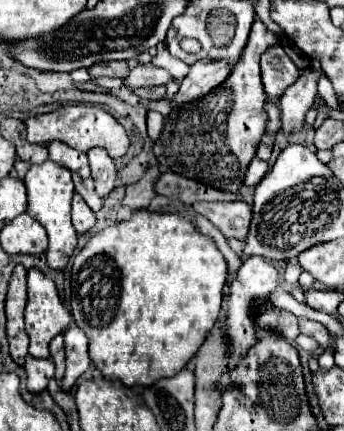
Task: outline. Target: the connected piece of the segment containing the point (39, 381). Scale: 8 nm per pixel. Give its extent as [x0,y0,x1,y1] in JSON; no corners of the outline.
[25,355,55,393]

